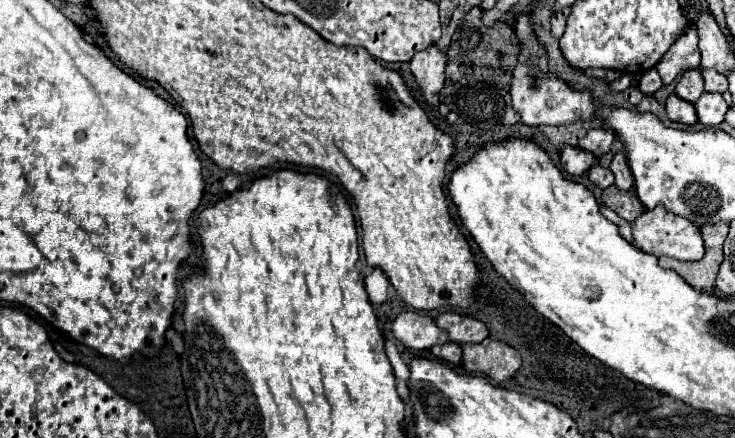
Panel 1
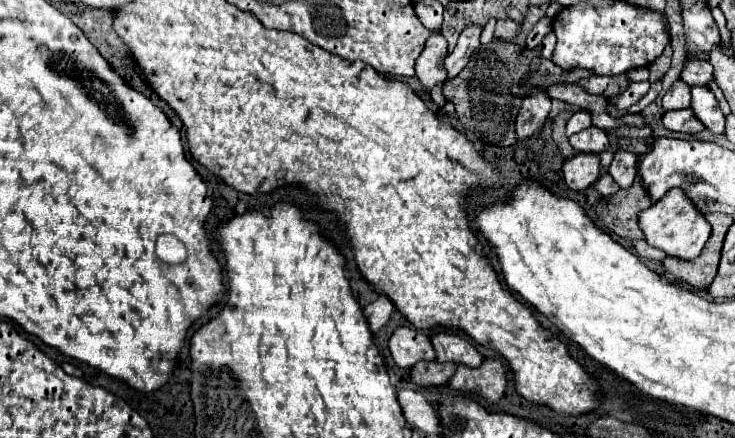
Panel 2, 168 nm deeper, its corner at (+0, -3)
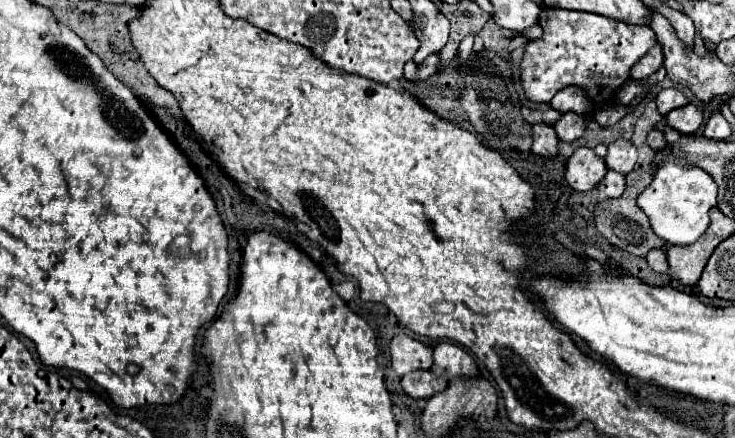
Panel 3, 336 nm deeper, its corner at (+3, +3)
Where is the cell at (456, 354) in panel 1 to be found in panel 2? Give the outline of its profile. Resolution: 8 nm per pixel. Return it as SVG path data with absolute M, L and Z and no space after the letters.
M424 361L412 367L412 381L416 385L442 385L448 383L456 371L456 363L440 363L440 361Z

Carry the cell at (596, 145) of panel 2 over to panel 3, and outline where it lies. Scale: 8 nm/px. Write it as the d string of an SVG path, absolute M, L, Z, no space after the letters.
M563 113L559 121L553 123L553 129L561 141L575 141L585 133L585 121L577 113Z

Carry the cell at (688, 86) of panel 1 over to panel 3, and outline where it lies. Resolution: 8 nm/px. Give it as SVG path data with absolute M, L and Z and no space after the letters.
M661 89L655 97L655 103L657 103L657 109L661 115L667 115L669 111L677 109L677 107L683 107L687 105L687 97L679 91L679 89Z

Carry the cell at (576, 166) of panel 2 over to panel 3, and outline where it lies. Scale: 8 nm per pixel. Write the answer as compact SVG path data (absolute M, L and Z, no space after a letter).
M579 147L567 161L565 179L575 191L591 191L605 177L609 167L589 147Z

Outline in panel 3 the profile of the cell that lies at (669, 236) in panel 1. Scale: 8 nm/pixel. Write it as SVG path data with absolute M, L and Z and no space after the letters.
M665 161L657 167L647 189L637 197L637 205L649 217L653 231L669 245L691 245L709 227L709 209L717 205L717 183L709 173L695 165Z

